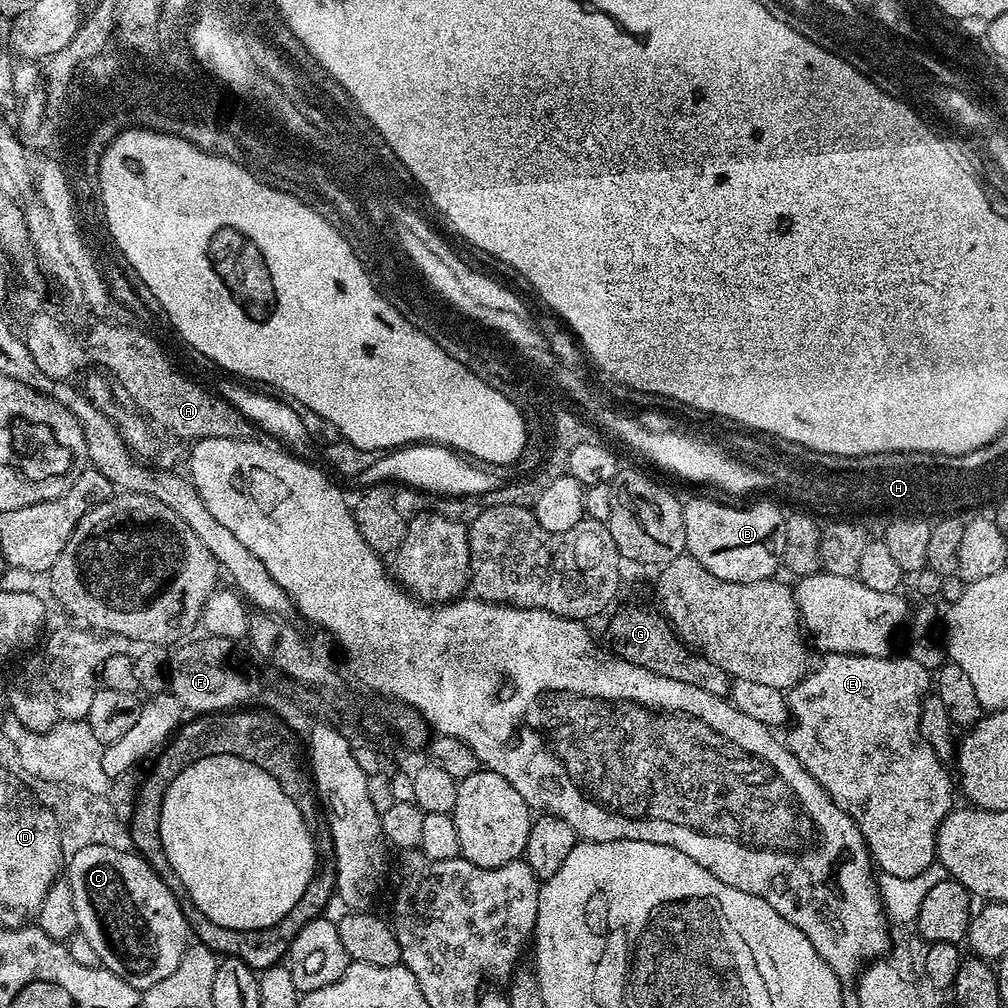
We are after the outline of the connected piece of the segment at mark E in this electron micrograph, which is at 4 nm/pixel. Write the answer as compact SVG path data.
M829 652L823 657L820 665L813 667L807 676L804 676L794 687L787 689L788 715L790 727L787 729L786 743L788 749L802 762L802 766L815 778L826 790L826 794L835 804L850 817L858 826L858 830L864 836L868 847L868 854L872 857L875 867L880 872L890 874L894 878L914 878L914 874L922 874L934 863L936 858L936 831L940 828L941 821L949 812L953 811L952 788L954 792L954 780L948 777L945 761L940 760L934 754L930 742L922 738L922 730L918 726L920 717L920 704L924 697L929 695L930 685L933 683L933 673L926 667L914 662L907 654L889 654L886 656L860 656L859 654L842 654L841 652Z

